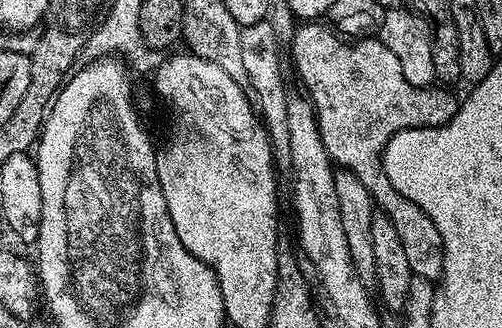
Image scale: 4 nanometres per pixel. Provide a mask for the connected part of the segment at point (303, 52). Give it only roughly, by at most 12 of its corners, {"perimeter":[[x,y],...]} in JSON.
{"perimeter":[[299,24],[289,42],[335,166],[392,219],[414,276],[444,239],[392,187],[382,149],[448,123],[459,98],[412,87],[382,41]]}

